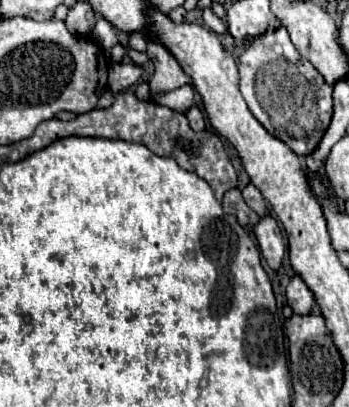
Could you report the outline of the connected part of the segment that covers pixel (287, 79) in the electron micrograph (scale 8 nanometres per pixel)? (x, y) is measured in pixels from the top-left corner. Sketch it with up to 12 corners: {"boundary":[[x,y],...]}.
{"boundary":[[285,27],[239,57],[253,117],[311,155],[333,117],[333,87]]}

